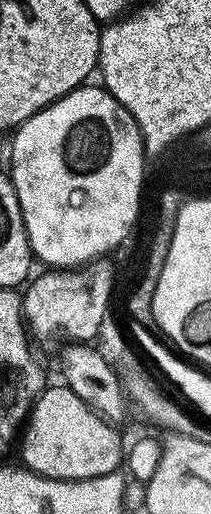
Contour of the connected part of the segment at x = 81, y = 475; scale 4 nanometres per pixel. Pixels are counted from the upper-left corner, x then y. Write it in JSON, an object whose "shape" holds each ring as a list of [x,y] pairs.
{"shape":[[[68,385],[60,386],[42,390],[33,404],[19,439],[20,462],[28,470],[45,475],[48,479],[94,479],[105,475],[111,469],[110,424],[100,419],[83,401],[79,401]]]}

